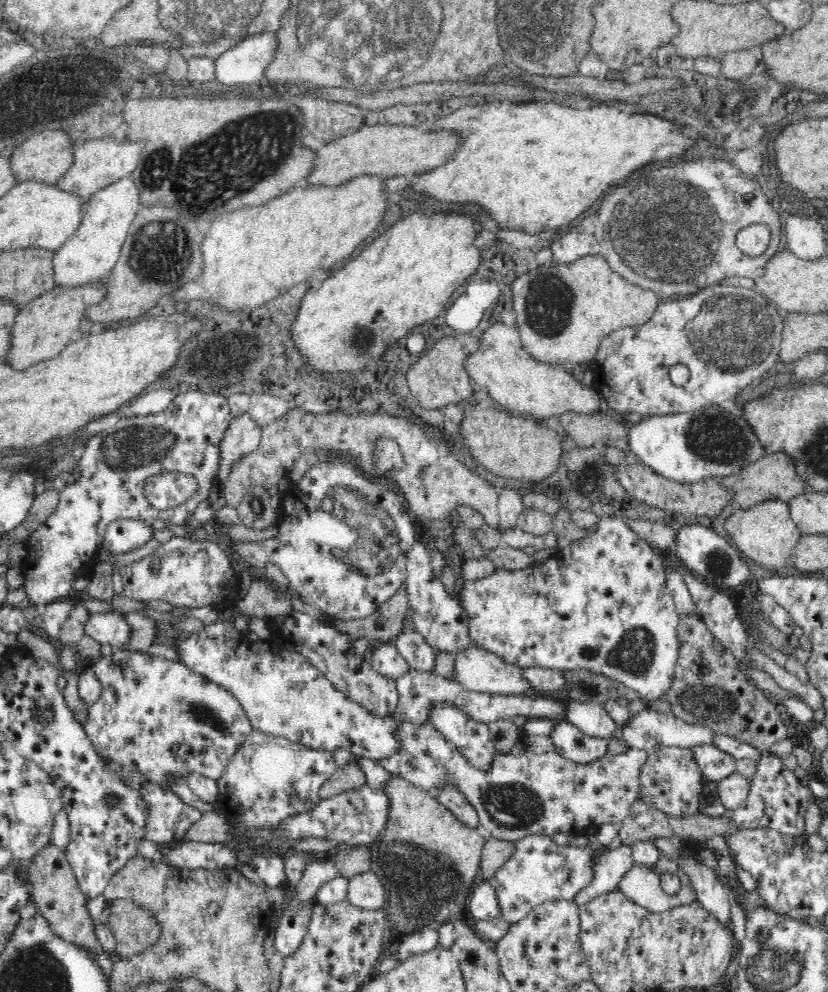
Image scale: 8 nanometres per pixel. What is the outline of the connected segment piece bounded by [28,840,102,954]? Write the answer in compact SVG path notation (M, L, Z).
M52 840L41 846L28 862L32 899L50 924L52 929L66 941L72 941L94 954L102 950L93 931L93 920L85 907L87 896L80 888L80 883L67 861L65 849L55 846Z

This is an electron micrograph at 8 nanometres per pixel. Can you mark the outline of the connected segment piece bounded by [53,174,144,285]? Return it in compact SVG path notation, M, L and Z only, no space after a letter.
M130 174L96 190L90 197L82 227L78 229L76 236L72 236L62 248L56 250L56 256L53 257L53 263L56 264L56 283L77 285L110 276L120 258L128 232L134 225L136 214L144 205L136 180Z

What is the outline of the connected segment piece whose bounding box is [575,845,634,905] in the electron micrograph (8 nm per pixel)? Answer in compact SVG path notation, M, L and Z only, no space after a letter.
M628 845L619 846L610 854L600 856L595 865L596 878L594 882L586 890L576 895L575 901L579 905L584 905L594 898L616 891L620 877L633 861L631 847Z

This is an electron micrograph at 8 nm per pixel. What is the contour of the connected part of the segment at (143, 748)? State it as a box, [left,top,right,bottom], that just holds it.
[81,648,254,790]

